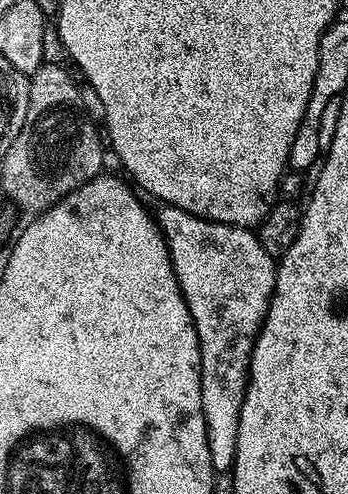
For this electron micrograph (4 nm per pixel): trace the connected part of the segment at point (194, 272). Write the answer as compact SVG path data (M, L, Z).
M162 205L157 209L156 222L166 238L172 269L198 334L208 453L212 453L215 472L226 473L234 465L238 418L250 374L250 354L274 292L276 259L260 245L251 228L201 219L175 207Z

